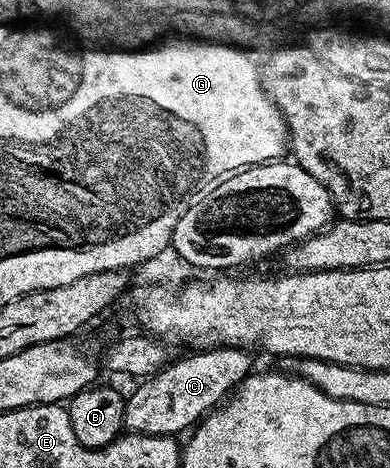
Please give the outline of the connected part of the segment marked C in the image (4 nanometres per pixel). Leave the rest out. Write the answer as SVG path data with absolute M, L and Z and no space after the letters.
M222 345L190 353L193 353L190 357L170 360L165 368L158 369L154 377L144 378L138 384L141 386L124 398L124 428L128 432L172 437L192 430L202 417L214 412L254 368L249 354L252 352L241 347Z

